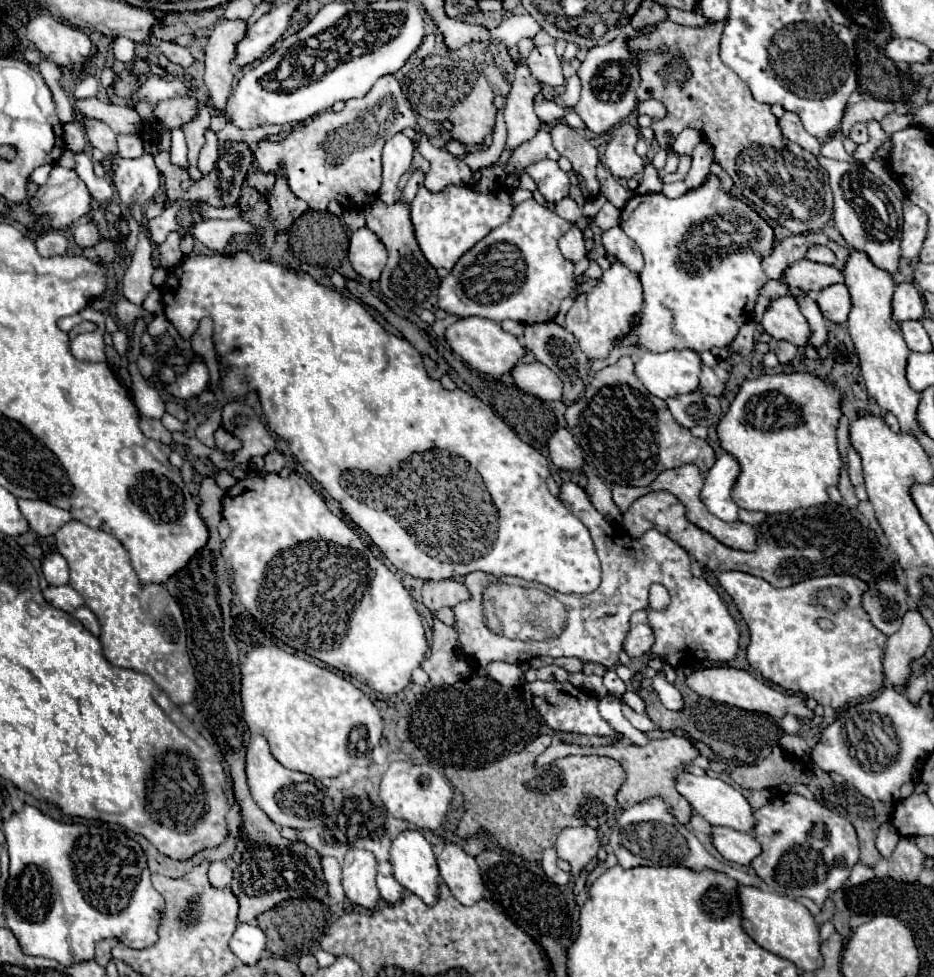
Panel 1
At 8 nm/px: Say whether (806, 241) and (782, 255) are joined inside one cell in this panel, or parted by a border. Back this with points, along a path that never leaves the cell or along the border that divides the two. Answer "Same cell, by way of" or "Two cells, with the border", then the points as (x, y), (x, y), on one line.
Same cell, by way of (789, 242)

